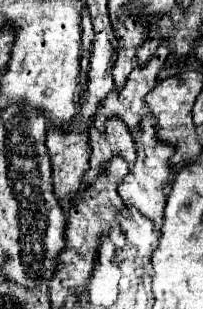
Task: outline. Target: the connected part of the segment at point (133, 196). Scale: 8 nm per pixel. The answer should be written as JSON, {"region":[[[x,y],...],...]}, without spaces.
{"region":[[[143,114],[141,118],[141,128],[135,132],[135,140],[137,140],[137,162],[131,168],[129,176],[123,180],[123,184],[119,186],[119,194],[123,198],[123,202],[127,206],[133,206],[135,210],[139,210],[145,218],[149,218],[155,224],[155,230],[159,232],[163,226],[163,208],[167,202],[167,196],[163,192],[163,186],[169,184],[171,178],[171,166],[169,166],[169,156],[175,154],[175,146],[163,142],[157,138],[157,130],[155,130],[155,118],[151,114]]]}

